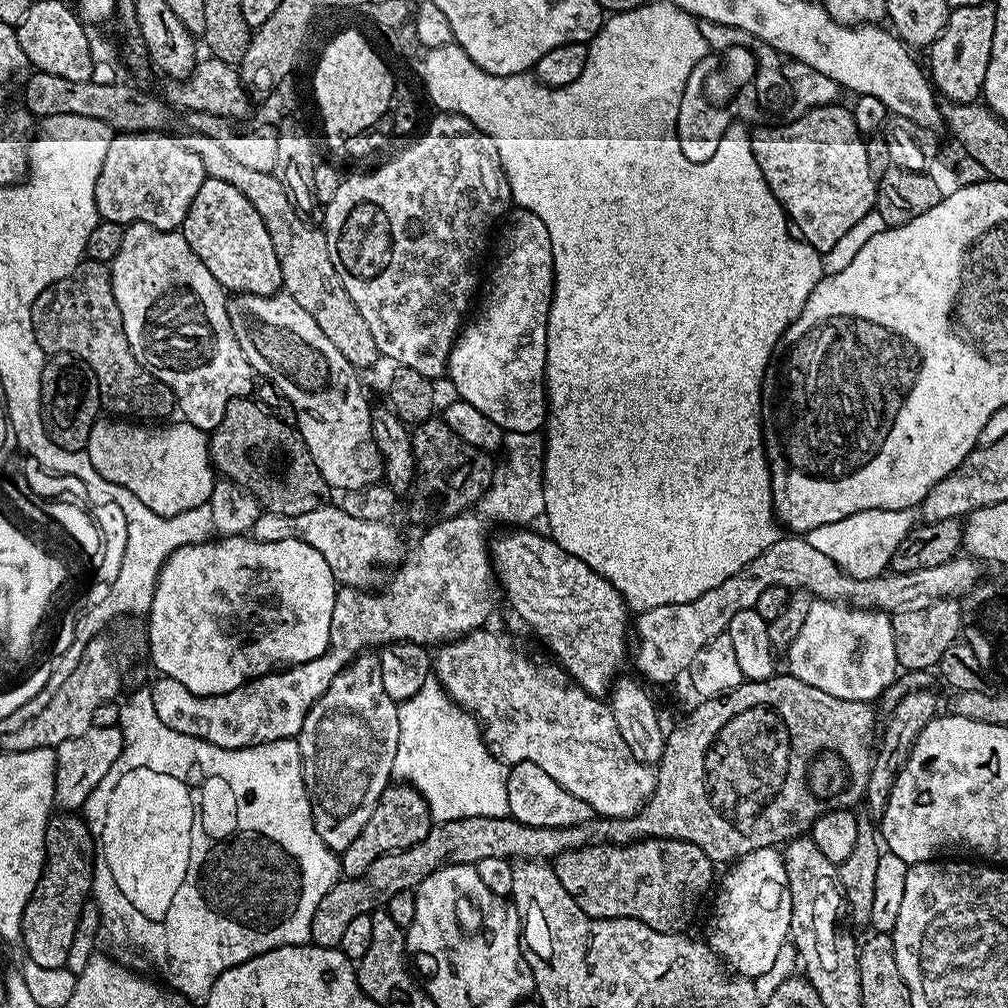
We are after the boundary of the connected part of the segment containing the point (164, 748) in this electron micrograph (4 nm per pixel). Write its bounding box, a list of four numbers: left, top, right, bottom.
[82,687,342,1002]

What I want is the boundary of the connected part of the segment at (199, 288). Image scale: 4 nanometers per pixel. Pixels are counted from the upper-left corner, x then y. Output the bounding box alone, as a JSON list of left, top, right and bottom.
[110,224,254,433]

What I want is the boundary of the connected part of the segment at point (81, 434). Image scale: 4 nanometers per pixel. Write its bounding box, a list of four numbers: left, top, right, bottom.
[42,352,102,452]

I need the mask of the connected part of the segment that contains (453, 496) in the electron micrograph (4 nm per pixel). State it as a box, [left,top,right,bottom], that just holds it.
[411,418,494,521]

